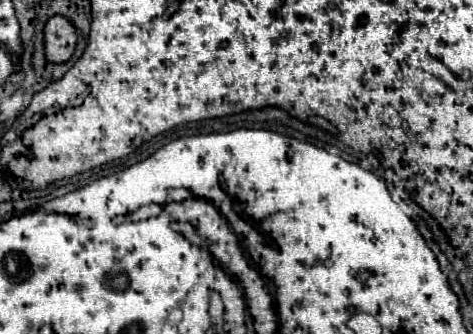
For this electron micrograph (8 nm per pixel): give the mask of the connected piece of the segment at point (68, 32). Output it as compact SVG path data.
M53 16L45 26L45 56L49 62L67 62L77 44L77 30L65 16Z

